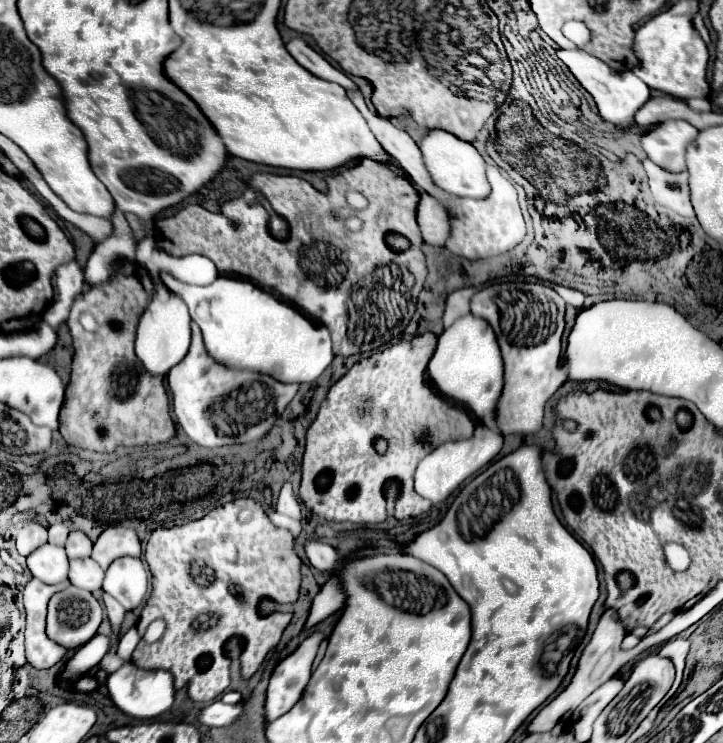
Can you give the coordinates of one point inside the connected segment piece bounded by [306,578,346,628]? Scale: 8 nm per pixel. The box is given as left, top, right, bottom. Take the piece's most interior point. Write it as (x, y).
(331, 598)

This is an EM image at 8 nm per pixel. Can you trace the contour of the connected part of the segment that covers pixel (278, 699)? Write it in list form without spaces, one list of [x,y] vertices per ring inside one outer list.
[[[312,632],[300,646],[286,656],[272,672],[266,696],[266,720],[274,720],[286,714],[302,696],[318,646],[324,640],[322,632]]]

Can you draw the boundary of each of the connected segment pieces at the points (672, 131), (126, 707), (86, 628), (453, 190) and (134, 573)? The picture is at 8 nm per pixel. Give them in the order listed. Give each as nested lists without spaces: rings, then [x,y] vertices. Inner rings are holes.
[[[664,120],[644,132],[642,148],[648,158],[670,172],[686,168],[686,146],[698,136],[698,130],[686,120]]]
[[[126,662],[116,672],[108,674],[106,686],[108,686],[110,698],[114,700],[114,704],[122,712],[126,712],[128,716],[134,716],[134,718],[146,720],[146,718],[160,716],[160,714],[168,712],[174,704],[174,692],[176,692],[174,678],[166,670],[142,670],[142,668],[136,668],[132,662]]]
[[[68,586],[62,592],[56,592],[50,602],[48,602],[48,618],[46,618],[46,634],[58,642],[60,646],[66,646],[68,650],[78,648],[82,644],[86,644],[98,630],[102,622],[102,608],[98,604],[98,600],[86,592],[80,590],[76,586]]]
[[[430,130],[420,142],[420,152],[424,156],[424,164],[432,182],[444,192],[470,198],[486,198],[486,194],[490,194],[490,184],[486,180],[484,166],[486,162],[470,142],[464,142],[446,130]]]
[[[132,556],[114,560],[106,570],[102,590],[114,596],[126,610],[142,606],[148,594],[148,570],[144,562]]]

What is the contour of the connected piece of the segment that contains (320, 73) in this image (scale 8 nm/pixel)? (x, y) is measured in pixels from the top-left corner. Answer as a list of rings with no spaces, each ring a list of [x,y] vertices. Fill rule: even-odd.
[[[294,38],[286,44],[288,52],[292,54],[292,58],[304,66],[308,72],[312,72],[314,76],[322,78],[322,80],[328,80],[328,82],[336,82],[340,84],[342,88],[346,90],[358,90],[358,86],[340,70],[336,70],[330,62],[324,60],[324,56],[320,56],[318,52],[314,52],[302,38]]]

